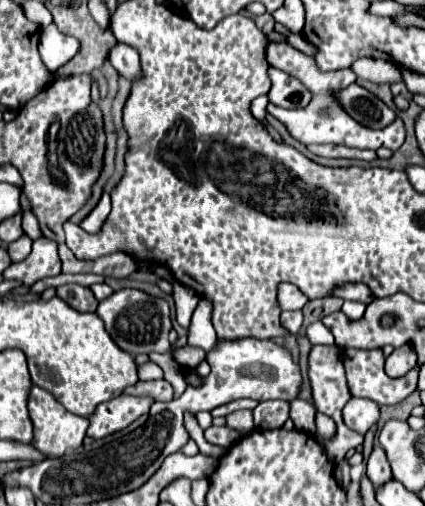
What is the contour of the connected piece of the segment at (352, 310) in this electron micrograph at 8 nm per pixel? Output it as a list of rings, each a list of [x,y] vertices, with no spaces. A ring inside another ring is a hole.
[[[344,302],[344,306],[342,306],[342,312],[344,312],[350,320],[362,318],[364,310],[366,310],[366,304],[364,304],[364,302]]]

